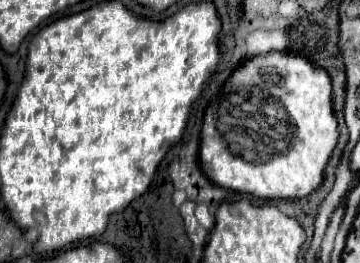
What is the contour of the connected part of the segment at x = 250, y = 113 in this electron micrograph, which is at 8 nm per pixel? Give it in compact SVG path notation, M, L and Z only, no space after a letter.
M269 52L265 56L251 56L249 60L245 60L233 72L233 76L223 84L223 90L209 102L209 106L205 110L203 130L201 130L199 164L201 164L201 170L205 172L205 176L213 184L223 186L227 190L253 194L253 196L265 198L265 200L297 200L297 198L307 198L309 194L313 194L323 184L325 168L327 168L327 164L329 164L337 144L339 144L339 124L337 124L335 110L333 110L333 96L331 96L329 74L325 74L325 70L321 70L321 66L313 66L311 62L307 62L301 56L295 56L295 54L289 54L289 52Z

